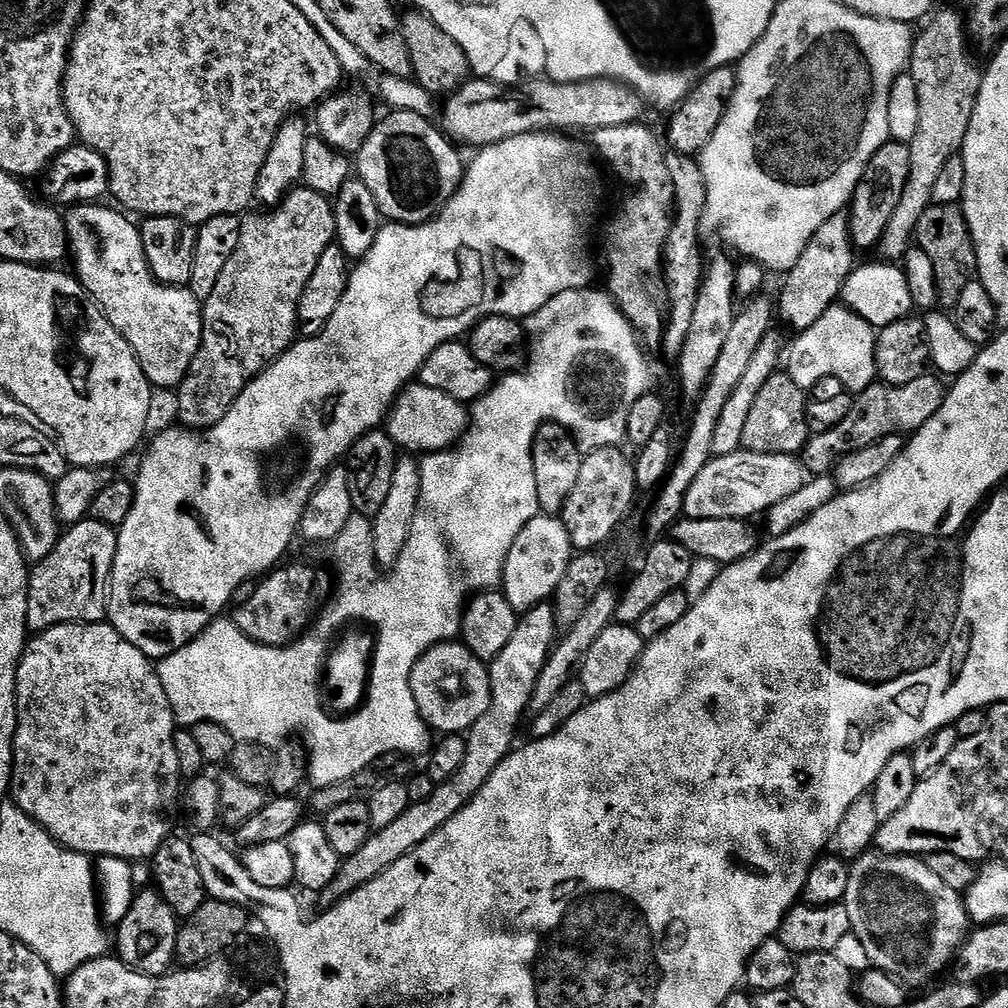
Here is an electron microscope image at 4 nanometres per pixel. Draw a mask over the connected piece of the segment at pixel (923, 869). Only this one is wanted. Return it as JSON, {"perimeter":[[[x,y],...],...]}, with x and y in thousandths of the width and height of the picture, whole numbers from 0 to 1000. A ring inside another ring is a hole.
{"perimeter":[[[869,843],[858,845],[857,848],[844,854],[843,875],[839,878],[839,887],[835,895],[839,899],[839,907],[843,907],[844,924],[851,931],[851,935],[855,935],[855,939],[859,942],[859,946],[863,946],[865,960],[870,964],[877,964],[880,968],[887,969],[888,972],[897,977],[898,981],[901,982],[913,979],[913,981],[916,981],[918,978],[926,975],[924,972],[928,968],[935,967],[939,960],[941,963],[942,957],[947,953],[948,945],[952,943],[952,939],[960,932],[962,914],[960,912],[960,902],[956,899],[956,889],[953,886],[942,883],[942,879],[938,879],[938,875],[935,875],[935,871],[930,871],[916,852],[908,849],[879,849]]]}

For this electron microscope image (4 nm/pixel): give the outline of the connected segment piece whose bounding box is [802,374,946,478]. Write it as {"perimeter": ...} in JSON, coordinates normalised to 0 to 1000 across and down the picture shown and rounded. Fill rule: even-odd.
{"perimeter":[[[918,371],[907,375],[907,379],[899,379],[899,383],[883,383],[876,379],[866,379],[862,385],[848,390],[843,411],[818,429],[803,432],[798,440],[796,459],[803,473],[822,471],[828,465],[834,452],[847,450],[847,446],[859,446],[859,442],[867,442],[875,435],[884,433],[904,434],[931,407],[935,407],[935,399],[938,392],[938,381],[932,372]]]}

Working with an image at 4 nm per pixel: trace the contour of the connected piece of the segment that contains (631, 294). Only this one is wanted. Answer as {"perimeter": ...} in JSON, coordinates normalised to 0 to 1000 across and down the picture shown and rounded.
{"perimeter":[[[639,121],[598,127],[586,132],[585,139],[589,151],[591,146],[590,154],[595,154],[623,186],[599,238],[599,258],[603,261],[601,289],[631,329],[636,342],[651,347],[656,344],[661,310],[647,291],[647,273],[656,269],[659,242],[665,232],[671,204],[669,185],[661,167],[661,147],[656,136],[654,139]]]}

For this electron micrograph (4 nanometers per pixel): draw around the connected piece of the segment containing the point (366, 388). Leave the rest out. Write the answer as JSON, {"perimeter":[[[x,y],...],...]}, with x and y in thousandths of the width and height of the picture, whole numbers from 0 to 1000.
{"perimeter":[[[550,130],[527,131],[502,137],[485,147],[475,148],[469,154],[472,156],[469,157],[468,163],[466,159],[461,166],[460,178],[456,180],[452,191],[445,198],[439,199],[437,209],[429,217],[422,222],[385,220],[378,225],[371,244],[367,244],[365,251],[356,255],[354,262],[357,263],[348,267],[339,300],[335,300],[335,308],[331,308],[327,319],[323,319],[318,329],[295,336],[272,360],[257,369],[242,384],[240,391],[236,391],[220,419],[201,427],[188,427],[182,423],[167,425],[152,435],[147,445],[142,445],[143,457],[139,460],[139,469],[136,470],[135,476],[133,475],[133,496],[129,508],[125,510],[125,518],[119,520],[115,529],[115,553],[107,589],[105,615],[117,625],[117,629],[121,629],[121,633],[137,641],[141,649],[155,657],[188,639],[201,623],[205,623],[221,608],[218,606],[226,598],[231,598],[230,590],[245,575],[253,576],[261,572],[283,555],[281,552],[285,550],[290,535],[295,535],[298,515],[313,483],[320,478],[328,464],[334,463],[344,453],[345,447],[349,445],[351,438],[355,438],[355,435],[365,429],[374,428],[382,420],[385,406],[392,399],[393,392],[414,376],[418,362],[428,349],[435,347],[435,343],[439,341],[455,338],[482,313],[523,315],[529,313],[538,304],[542,304],[542,300],[546,300],[554,292],[573,290],[586,283],[583,282],[587,278],[587,246],[583,243],[583,218],[591,214],[591,205],[595,202],[595,187],[591,184],[591,167],[587,164],[588,156],[584,148],[579,148],[567,139],[570,138],[566,134]]]}

